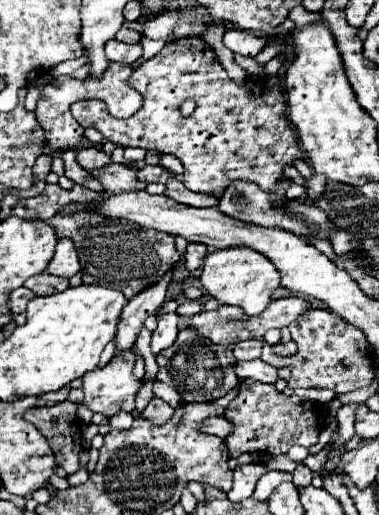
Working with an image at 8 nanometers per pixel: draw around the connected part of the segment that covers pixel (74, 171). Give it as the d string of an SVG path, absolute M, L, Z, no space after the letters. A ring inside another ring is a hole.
M64 150L62 152L62 160L64 160L64 168L66 168L66 176L74 182L74 184L80 184L80 186L86 186L88 190L94 190L94 192L100 192L102 196L106 196L106 192L102 190L102 184L90 176L90 172L86 172L84 168L78 166L76 162L76 152L74 150Z

